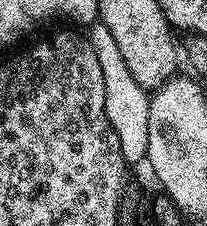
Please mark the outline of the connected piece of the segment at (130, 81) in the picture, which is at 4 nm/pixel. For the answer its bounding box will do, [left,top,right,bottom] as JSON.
[87,21,149,165]

